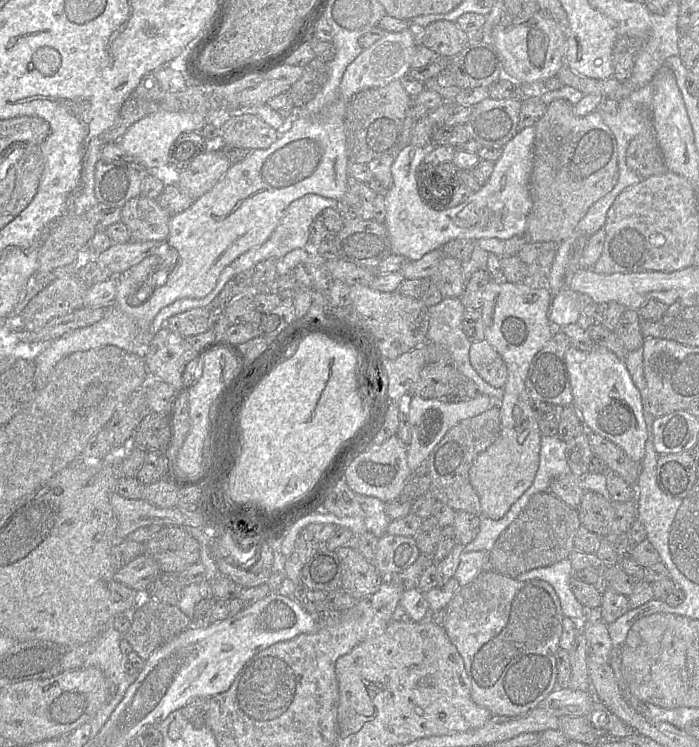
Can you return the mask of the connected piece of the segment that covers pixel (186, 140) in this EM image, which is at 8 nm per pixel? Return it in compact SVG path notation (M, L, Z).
M184 132L178 136L169 150L169 167L187 169L201 154L212 149L200 132Z

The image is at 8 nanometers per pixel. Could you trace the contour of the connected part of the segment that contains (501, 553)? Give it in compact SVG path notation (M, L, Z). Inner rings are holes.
M550 492L538 493L495 542L489 552L489 568L516 578L532 569L568 559L574 551L574 538L581 526L577 509L567 506Z

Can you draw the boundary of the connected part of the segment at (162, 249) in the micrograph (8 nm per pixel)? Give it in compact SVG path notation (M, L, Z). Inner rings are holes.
M167 241L127 242L112 246L97 256L98 263L118 276L140 263L144 258L156 255L162 263L174 267L178 254Z

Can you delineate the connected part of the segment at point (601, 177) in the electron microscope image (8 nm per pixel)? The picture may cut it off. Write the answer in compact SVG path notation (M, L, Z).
M565 100L552 101L536 122L529 182L532 208L527 219L529 242L559 244L569 237L588 209L618 181L617 143L598 110L576 116Z

